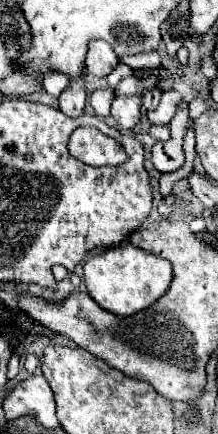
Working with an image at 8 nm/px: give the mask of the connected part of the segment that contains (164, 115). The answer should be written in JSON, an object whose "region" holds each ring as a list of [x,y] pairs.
{"region":[[[175,90],[163,92],[163,98],[161,98],[157,110],[147,114],[149,122],[151,124],[169,124],[173,120],[173,116],[175,116],[177,108],[181,106],[181,102],[183,102],[183,98],[181,98],[179,92],[175,92]]]}

